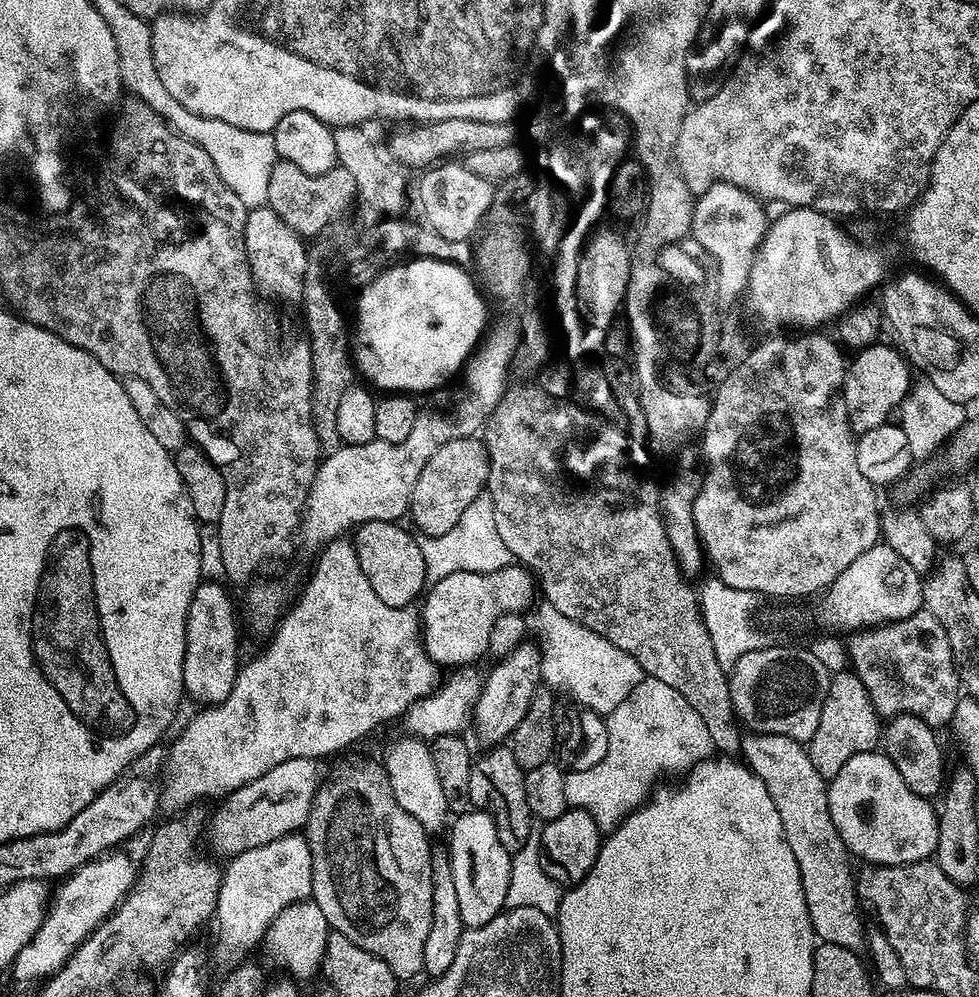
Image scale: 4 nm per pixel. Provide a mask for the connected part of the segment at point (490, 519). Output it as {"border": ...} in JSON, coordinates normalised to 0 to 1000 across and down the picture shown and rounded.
{"border":[[[497,491],[490,493],[480,507],[467,527],[451,537],[428,539],[428,551],[431,554],[432,564],[438,585],[445,585],[459,576],[478,575],[505,575],[507,572],[520,569],[524,565],[521,552],[517,544],[510,539],[509,530],[505,523],[504,499]]]}

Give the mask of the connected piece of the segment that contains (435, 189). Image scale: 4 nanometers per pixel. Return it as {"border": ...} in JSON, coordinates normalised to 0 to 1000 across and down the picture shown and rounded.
{"border":[[[449,162],[434,173],[437,174],[429,181],[429,209],[437,228],[456,239],[481,242],[496,211],[501,211],[505,186],[496,179],[488,179],[488,175],[472,162]]]}

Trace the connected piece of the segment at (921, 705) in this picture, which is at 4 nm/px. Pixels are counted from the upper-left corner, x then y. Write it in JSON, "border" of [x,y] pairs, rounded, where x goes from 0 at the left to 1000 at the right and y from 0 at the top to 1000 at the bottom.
{"border":[[[941,612],[930,616],[930,620],[884,630],[869,635],[864,647],[869,673],[873,674],[880,688],[885,688],[885,696],[889,696],[889,704],[893,704],[893,712],[900,720],[936,717],[955,732],[960,732],[963,726],[964,729],[971,727],[974,712],[983,701],[983,687],[970,652],[970,640],[966,640],[966,632],[954,616]]]}

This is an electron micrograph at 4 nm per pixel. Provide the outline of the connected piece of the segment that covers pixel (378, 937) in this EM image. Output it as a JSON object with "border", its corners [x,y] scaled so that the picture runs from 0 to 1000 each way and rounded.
{"border":[[[387,765],[376,766],[373,770],[366,771],[361,778],[351,778],[348,782],[341,783],[336,790],[335,787],[328,789],[315,817],[313,840],[320,861],[318,902],[325,909],[328,919],[333,921],[336,932],[353,937],[353,941],[358,941],[358,945],[362,945],[362,949],[370,949],[370,953],[378,953],[378,957],[390,961],[390,965],[394,965],[394,969],[398,969],[398,973],[404,978],[406,984],[421,983],[425,978],[430,978],[433,975],[431,953],[435,949],[435,937],[439,937],[439,925],[441,924],[441,861],[443,852],[437,848],[439,837],[427,824],[427,820],[415,816],[415,812],[411,812],[411,808],[407,808],[407,800],[402,800],[402,792],[398,792],[398,784],[391,769]]]}

